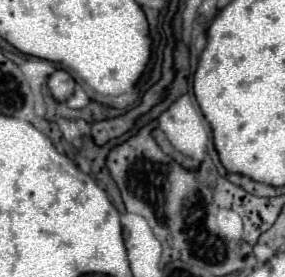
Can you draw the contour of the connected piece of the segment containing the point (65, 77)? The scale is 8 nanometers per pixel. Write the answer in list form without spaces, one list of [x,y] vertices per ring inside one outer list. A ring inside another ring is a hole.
[[[56,70],[48,80],[48,88],[56,102],[66,102],[72,96],[74,86],[76,86],[76,82],[66,70]]]

